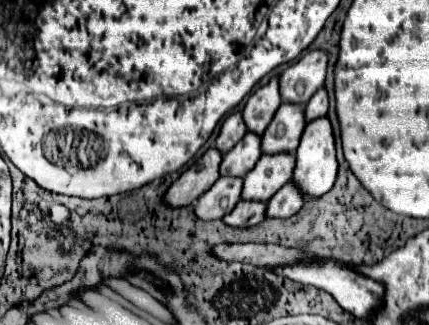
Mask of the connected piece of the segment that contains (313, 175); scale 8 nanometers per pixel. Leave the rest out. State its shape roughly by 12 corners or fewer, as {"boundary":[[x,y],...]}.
{"boundary":[[329,117],[307,123],[293,179],[305,197],[337,177]]}

